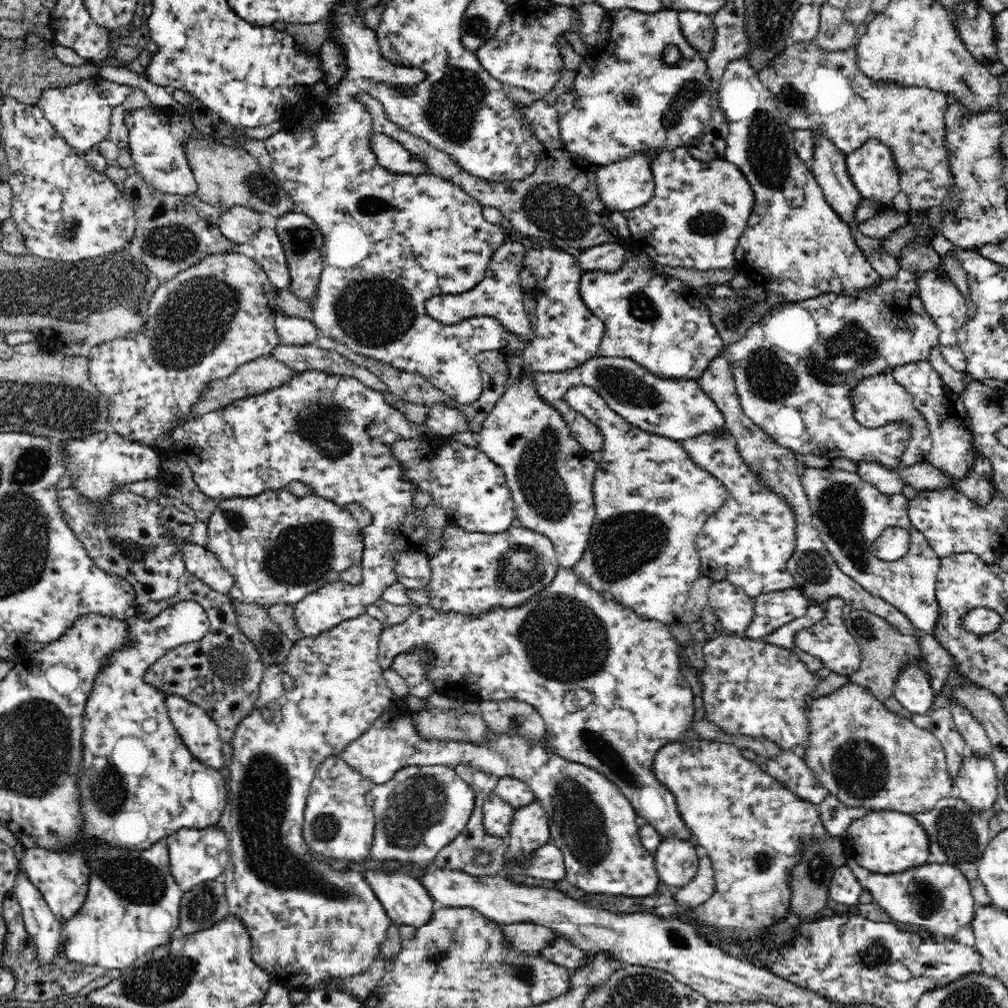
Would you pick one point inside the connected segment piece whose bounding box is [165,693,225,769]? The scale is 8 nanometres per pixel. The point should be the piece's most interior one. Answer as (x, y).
(200, 734)

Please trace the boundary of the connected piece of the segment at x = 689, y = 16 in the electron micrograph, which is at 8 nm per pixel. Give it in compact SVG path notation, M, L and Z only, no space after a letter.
M679 11L679 23L682 33L694 49L705 56L712 50L714 40L713 15L692 11Z

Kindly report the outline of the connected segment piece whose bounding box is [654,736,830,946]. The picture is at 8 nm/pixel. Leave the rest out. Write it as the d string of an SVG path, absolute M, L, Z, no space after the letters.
M695 736L688 738L686 743L675 742L674 744L668 744L667 747L660 748L660 752L656 755L656 761L654 764L654 771L656 778L659 778L662 785L667 786L668 790L671 790L672 795L675 796L677 808L679 809L680 816L684 821L684 824L688 827L694 837L696 844L702 854L712 862L712 868L714 871L714 880L716 890L711 896L704 902L695 906L691 912L688 912L688 924L694 925L706 925L714 930L722 930L720 936L724 936L726 940L736 940L736 946L743 943L743 940L752 940L752 938L760 938L760 940L770 940L770 932L768 932L768 926L772 926L776 920L784 918L786 914L790 916L790 881L791 870L794 865L797 865L802 858L802 846L801 844L806 841L813 841L814 839L824 838L826 835L830 835L827 829L824 828L822 820L819 817L819 809L816 804L811 801L804 800L803 797L788 791L780 781L776 781L776 778L770 777L769 774L764 774L758 764L753 761L746 760L741 755L741 750L734 744L727 744L724 742L708 742L702 738Z

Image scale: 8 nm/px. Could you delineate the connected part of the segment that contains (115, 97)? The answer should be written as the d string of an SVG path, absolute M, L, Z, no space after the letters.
M98 74L64 88L58 86L45 90L37 105L59 135L83 157L90 148L108 139L112 110L128 98L130 88L131 86L104 79Z

